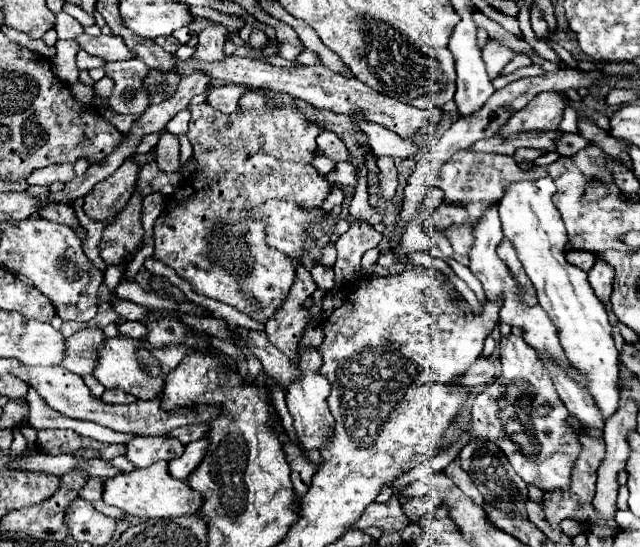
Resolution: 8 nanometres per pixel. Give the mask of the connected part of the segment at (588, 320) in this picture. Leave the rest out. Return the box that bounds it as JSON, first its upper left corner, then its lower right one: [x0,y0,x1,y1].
[498,176,620,422]

